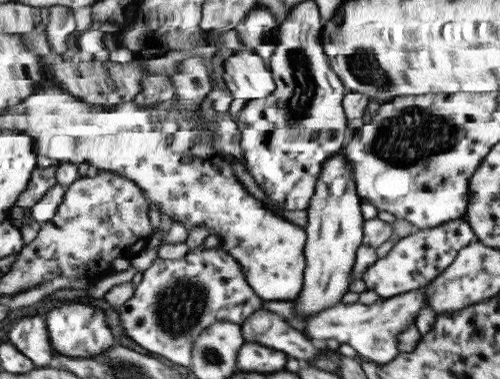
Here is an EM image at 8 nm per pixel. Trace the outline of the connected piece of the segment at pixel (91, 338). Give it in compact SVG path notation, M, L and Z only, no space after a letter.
M60 301L58 304L60 304L58 309L52 309L44 314L55 352L70 358L92 358L96 355L100 356L116 346L116 339L112 335L112 329L106 323L104 311L96 311L80 301L77 303Z

